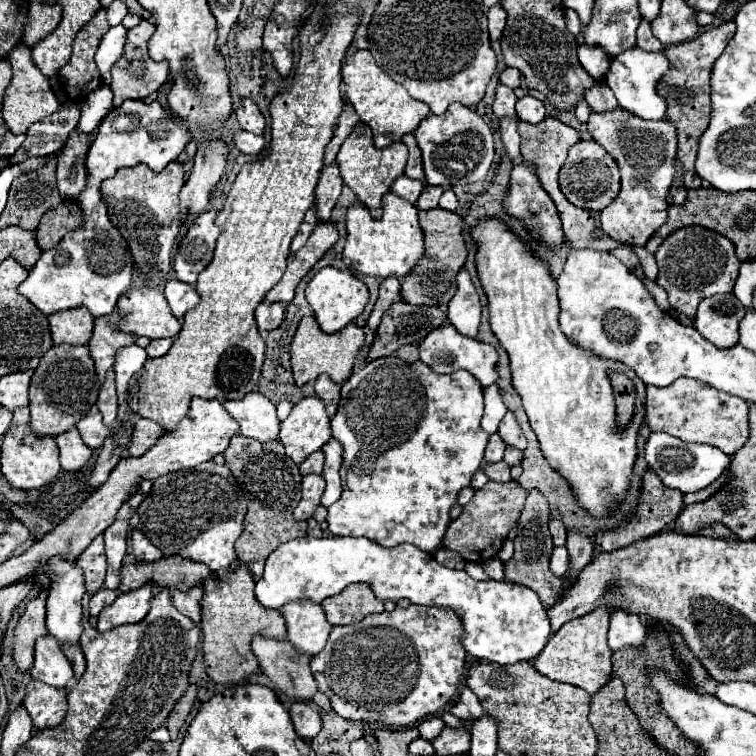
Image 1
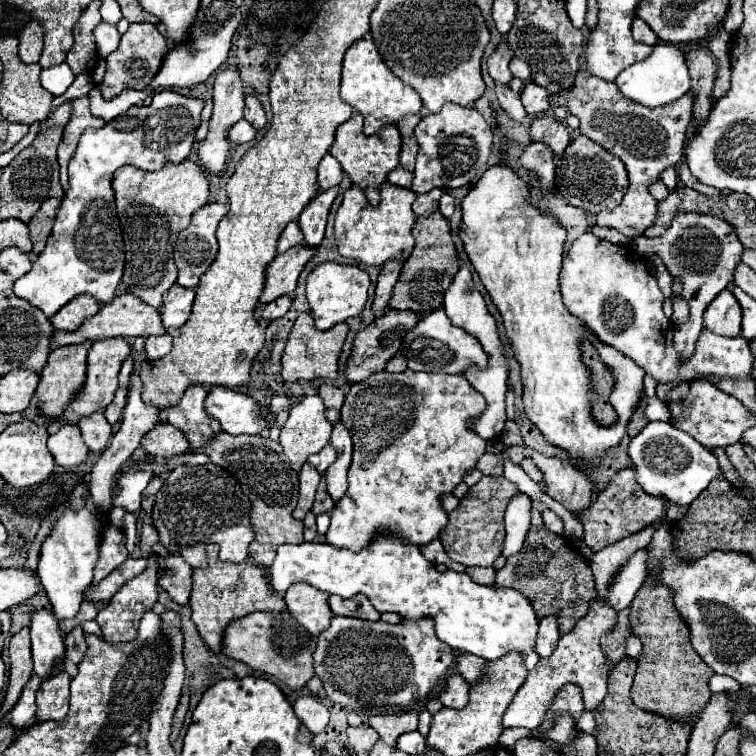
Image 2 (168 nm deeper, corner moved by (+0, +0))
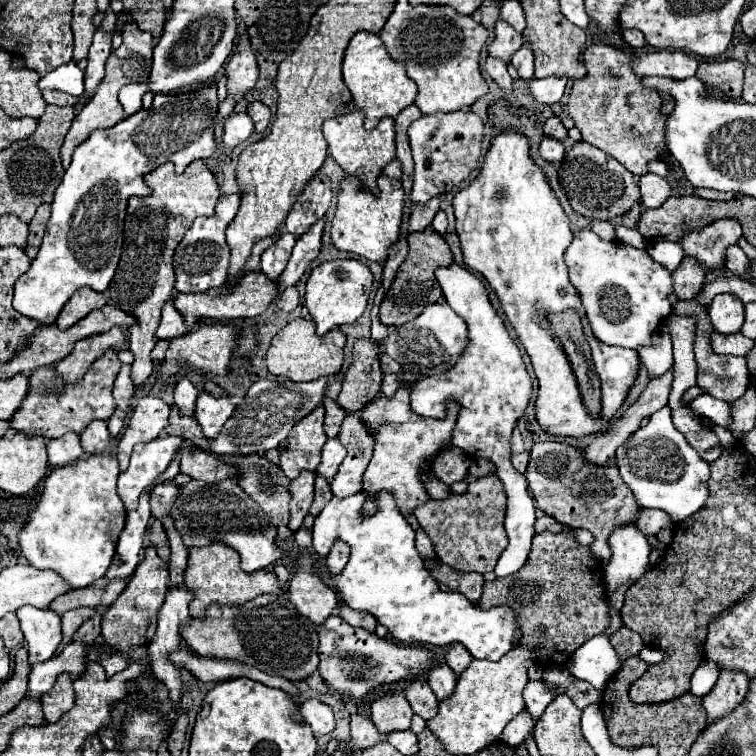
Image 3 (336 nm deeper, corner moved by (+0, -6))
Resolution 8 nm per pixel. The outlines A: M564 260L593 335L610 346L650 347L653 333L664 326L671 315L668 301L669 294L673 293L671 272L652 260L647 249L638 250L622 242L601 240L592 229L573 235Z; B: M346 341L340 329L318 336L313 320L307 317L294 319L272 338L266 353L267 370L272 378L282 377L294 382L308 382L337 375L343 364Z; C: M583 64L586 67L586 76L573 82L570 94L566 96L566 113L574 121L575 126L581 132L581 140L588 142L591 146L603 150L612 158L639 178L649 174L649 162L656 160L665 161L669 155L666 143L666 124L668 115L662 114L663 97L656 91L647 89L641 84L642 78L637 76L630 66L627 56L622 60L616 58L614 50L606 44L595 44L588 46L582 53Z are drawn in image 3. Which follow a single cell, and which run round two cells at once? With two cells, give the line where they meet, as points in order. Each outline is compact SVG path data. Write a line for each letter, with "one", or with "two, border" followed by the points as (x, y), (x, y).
A: one
B: one
C: one

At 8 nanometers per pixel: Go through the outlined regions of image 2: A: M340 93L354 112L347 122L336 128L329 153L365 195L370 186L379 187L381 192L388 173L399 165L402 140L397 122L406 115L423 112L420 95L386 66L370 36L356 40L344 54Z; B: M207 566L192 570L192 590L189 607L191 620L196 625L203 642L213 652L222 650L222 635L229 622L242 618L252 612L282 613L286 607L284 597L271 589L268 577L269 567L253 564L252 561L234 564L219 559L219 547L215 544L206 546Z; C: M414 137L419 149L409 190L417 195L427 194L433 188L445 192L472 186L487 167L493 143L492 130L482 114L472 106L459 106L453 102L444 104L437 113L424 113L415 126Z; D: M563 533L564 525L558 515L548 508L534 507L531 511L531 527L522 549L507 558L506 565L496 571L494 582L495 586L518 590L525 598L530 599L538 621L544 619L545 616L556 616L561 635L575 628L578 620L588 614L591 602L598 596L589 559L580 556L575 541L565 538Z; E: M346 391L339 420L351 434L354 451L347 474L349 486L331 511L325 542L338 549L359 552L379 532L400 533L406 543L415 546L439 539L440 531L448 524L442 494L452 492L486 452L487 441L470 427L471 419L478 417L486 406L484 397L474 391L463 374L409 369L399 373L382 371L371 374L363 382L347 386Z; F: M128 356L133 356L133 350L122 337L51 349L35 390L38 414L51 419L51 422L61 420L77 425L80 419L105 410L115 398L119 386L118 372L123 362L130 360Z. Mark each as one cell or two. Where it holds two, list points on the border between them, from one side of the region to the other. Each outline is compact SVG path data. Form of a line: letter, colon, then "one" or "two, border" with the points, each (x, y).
A: two, border (354, 112), (362, 116), (362, 130), (366, 135), (375, 133), (385, 124), (396, 125)
B: one
C: one
D: two, border (540, 508), (543, 524), (554, 533), (562, 535)
E: one
F: two, border (93, 341), (87, 349), (86, 373), (83, 384), (69, 400), (63, 412), (51, 419)

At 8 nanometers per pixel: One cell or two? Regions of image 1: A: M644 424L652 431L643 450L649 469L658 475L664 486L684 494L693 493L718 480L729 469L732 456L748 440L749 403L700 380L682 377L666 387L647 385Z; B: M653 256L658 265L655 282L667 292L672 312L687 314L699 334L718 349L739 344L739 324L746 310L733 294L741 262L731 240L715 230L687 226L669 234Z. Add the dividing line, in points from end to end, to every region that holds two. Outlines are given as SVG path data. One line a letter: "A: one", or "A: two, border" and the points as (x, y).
A: two, border (652, 432), (663, 431), (687, 442), (709, 443), (731, 456)
B: two, border (732, 293), (721, 292), (706, 297), (697, 306), (693, 319)

